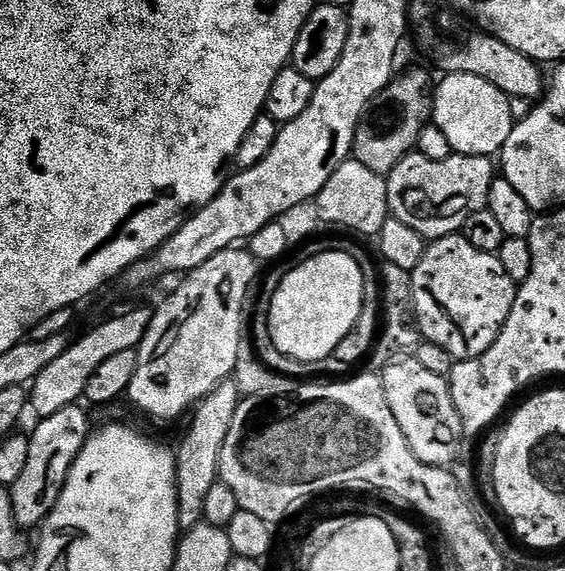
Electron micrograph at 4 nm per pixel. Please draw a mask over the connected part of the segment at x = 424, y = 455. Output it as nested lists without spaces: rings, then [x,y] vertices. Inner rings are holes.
[[[416,357],[405,362],[392,362],[380,379],[387,404],[391,404],[391,412],[395,412],[395,420],[399,420],[399,428],[403,428],[407,444],[411,444],[411,452],[415,452],[415,456],[419,456],[419,460],[428,466],[449,468],[458,461],[463,431],[448,381],[427,372],[427,368],[423,368]]]

